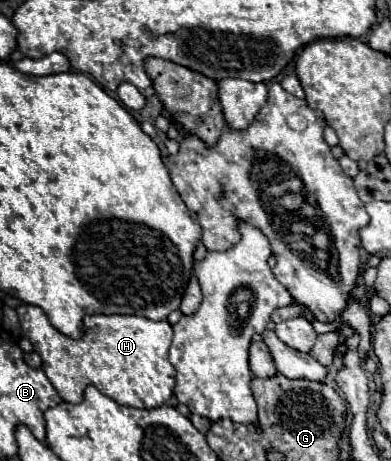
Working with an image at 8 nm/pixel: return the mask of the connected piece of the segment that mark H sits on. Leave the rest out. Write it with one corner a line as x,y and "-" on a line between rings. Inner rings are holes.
21,304
17,316
23,334
31,340
35,352
43,360
43,372
65,402
79,404
83,400
83,390
89,384
117,404
133,408
159,408
171,398
175,388
175,368
167,358
173,338
167,320
153,322
143,316
95,314
85,318
87,328
83,338
73,340
53,328
39,306

